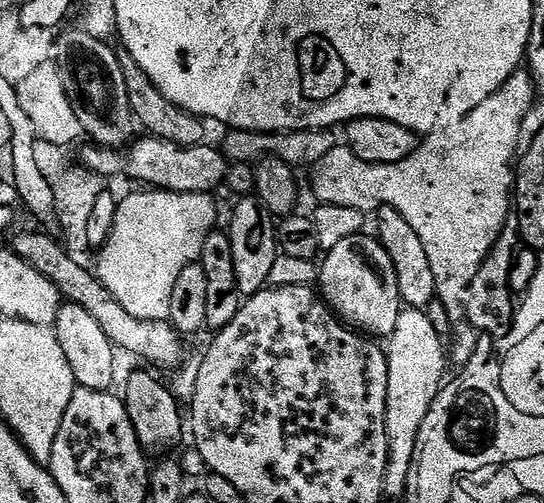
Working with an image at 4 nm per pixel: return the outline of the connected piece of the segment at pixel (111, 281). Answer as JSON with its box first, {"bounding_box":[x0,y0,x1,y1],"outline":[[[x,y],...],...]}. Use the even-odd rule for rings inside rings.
{"bounding_box":[95,191,217,320],"outline":[[[145,191],[120,198],[117,214],[113,220],[113,230],[100,250],[95,275],[114,299],[131,315],[139,320],[169,320],[168,307],[171,303],[172,287],[179,273],[196,262],[203,251],[203,243],[214,232],[217,221],[217,205],[208,192],[170,193],[164,191]]]}

